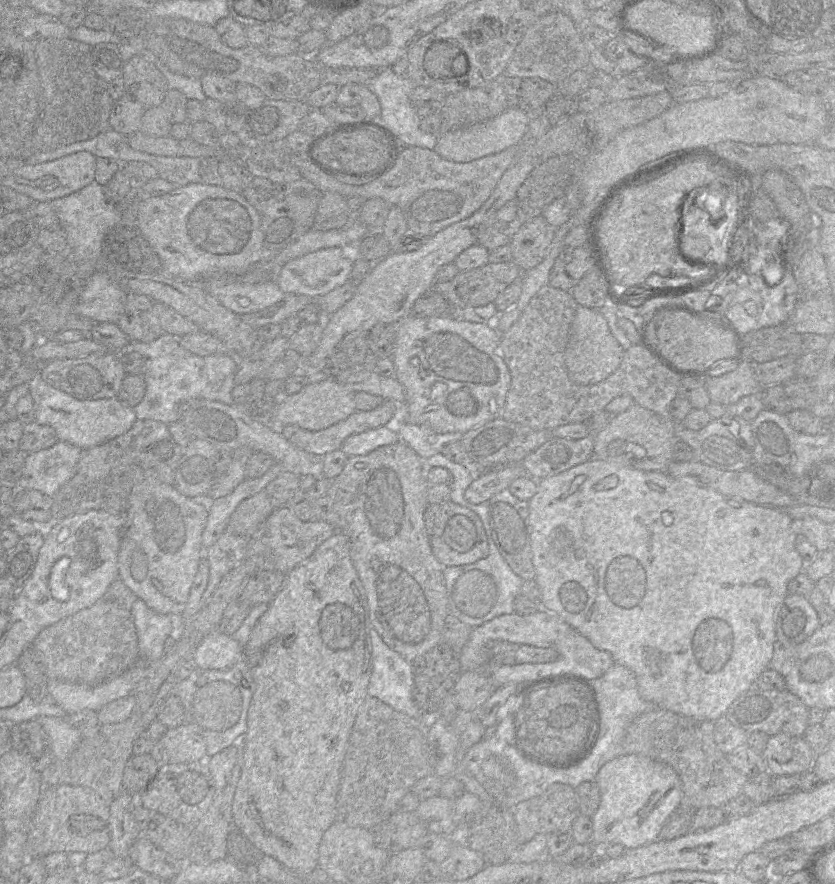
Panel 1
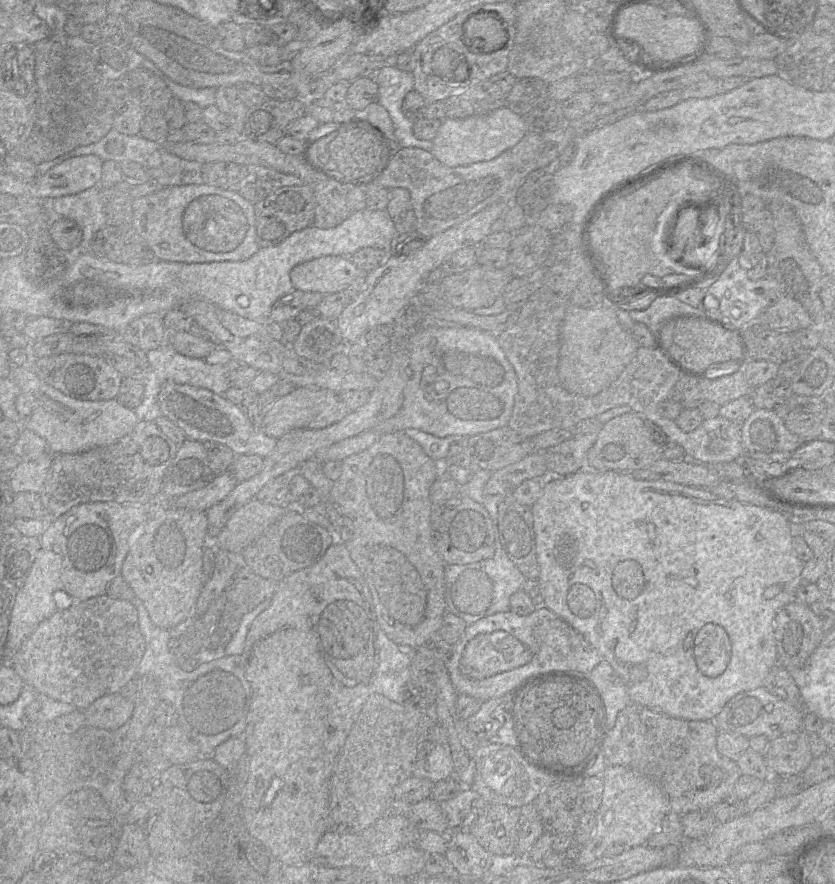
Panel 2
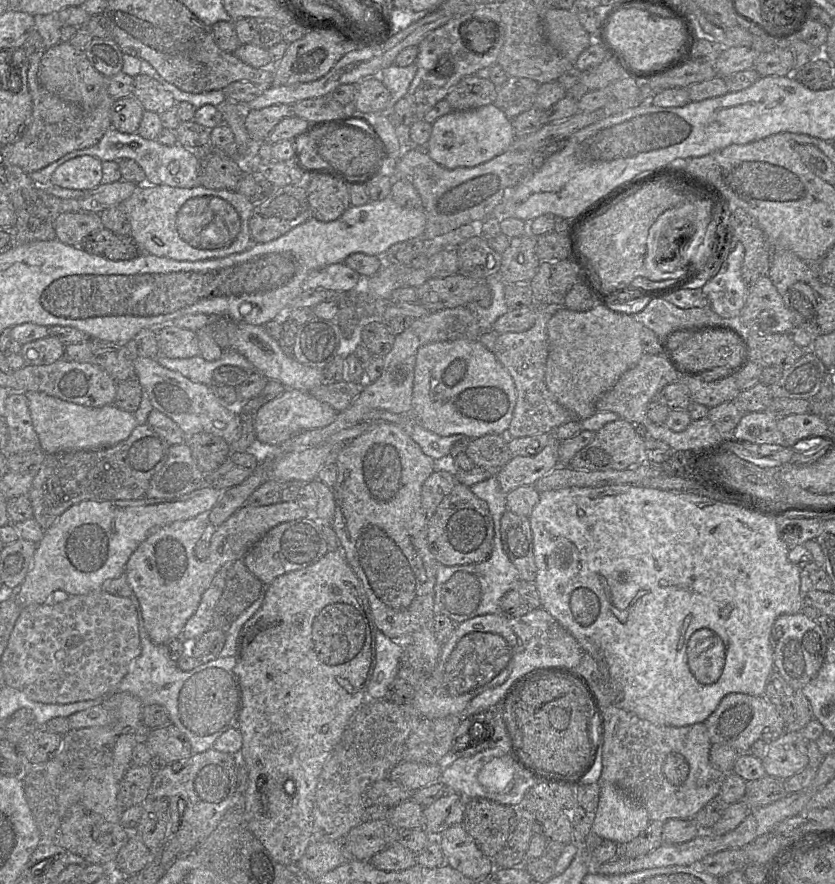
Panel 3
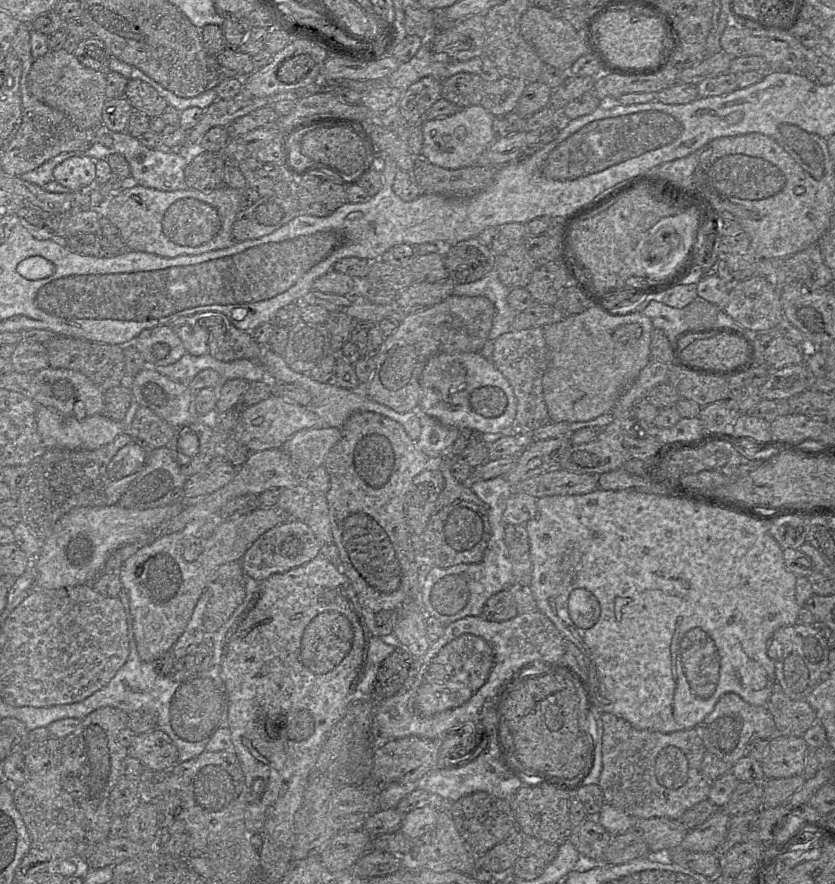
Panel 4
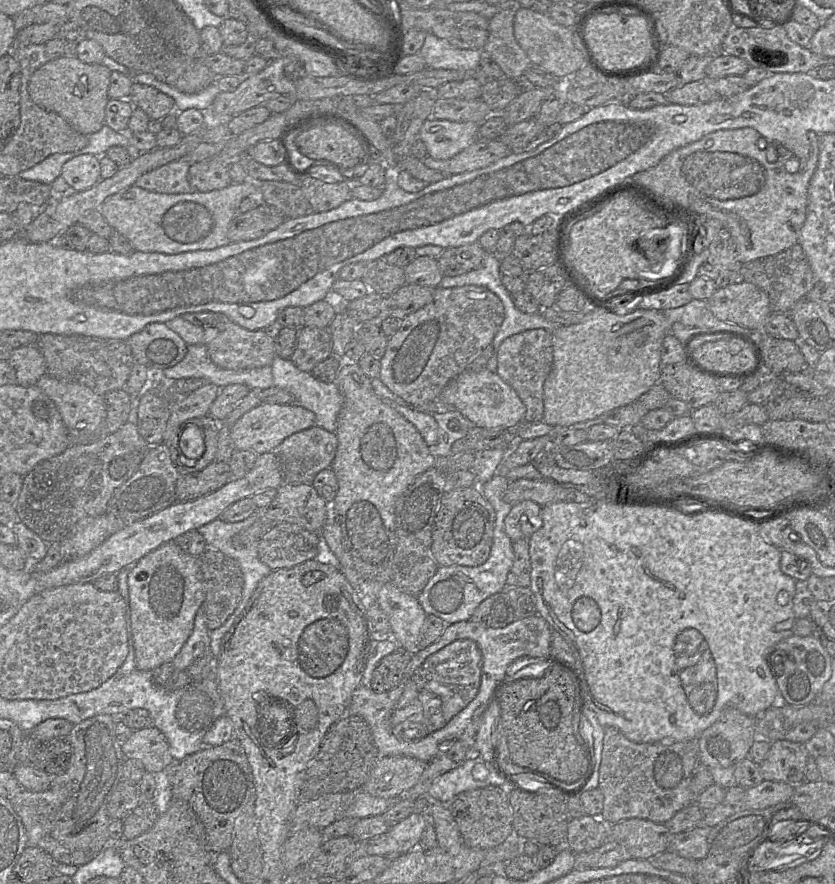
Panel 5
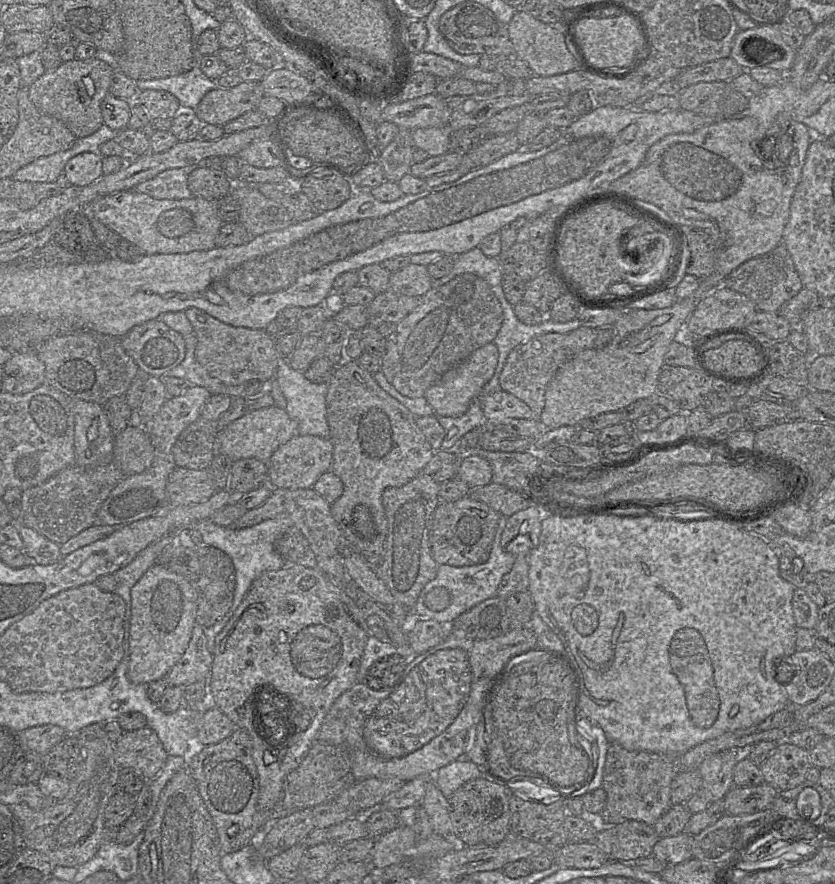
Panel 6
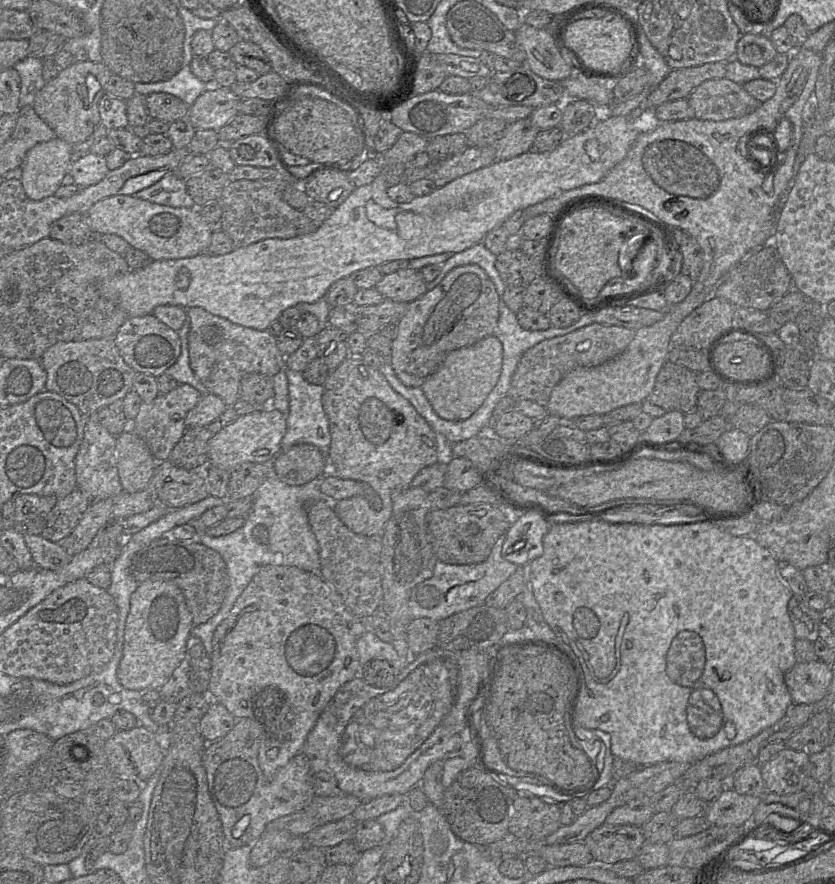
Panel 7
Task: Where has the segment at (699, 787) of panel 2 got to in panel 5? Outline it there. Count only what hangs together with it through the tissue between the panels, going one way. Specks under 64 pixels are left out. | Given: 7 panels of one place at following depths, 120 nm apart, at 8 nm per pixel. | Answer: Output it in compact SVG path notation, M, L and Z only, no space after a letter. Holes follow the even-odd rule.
M606 727L598 786L604 796L601 820L607 825L631 818L647 819L655 823L667 822L676 812L695 802L696 797L691 791L691 779L698 763L697 739L636 743L627 739L617 728Z

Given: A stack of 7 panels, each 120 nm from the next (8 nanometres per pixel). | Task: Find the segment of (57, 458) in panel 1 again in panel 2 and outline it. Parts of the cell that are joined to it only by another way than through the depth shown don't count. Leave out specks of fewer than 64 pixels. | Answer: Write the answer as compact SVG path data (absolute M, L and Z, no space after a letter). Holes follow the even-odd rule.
M50 452L50 454L40 456L35 460L20 462L8 482L8 486L13 494L20 492L40 494L53 457L54 454Z

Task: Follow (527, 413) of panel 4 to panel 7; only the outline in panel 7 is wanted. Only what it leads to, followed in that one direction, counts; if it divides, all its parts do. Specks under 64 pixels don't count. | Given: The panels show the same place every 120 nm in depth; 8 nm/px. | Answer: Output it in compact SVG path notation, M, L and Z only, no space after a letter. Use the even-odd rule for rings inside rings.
M592 322L568 334L545 339L528 349L521 357L511 379L511 387L516 390L519 399L528 399L546 407L553 388L562 378L577 368L595 367L621 354L634 338L635 331L618 325Z

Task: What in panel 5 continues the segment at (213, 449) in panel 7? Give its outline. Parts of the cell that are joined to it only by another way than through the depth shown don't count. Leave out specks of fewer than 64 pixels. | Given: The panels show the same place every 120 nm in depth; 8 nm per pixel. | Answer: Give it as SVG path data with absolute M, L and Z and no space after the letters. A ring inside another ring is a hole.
M295 403L269 404L258 406L243 414L230 427L230 436L236 450L249 450L257 455L273 451L294 433L315 426L315 415L310 410Z

